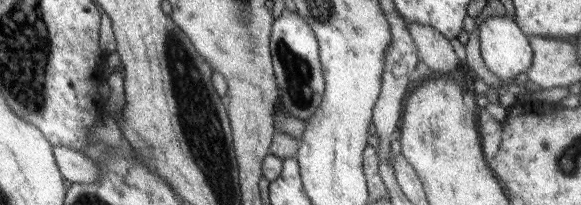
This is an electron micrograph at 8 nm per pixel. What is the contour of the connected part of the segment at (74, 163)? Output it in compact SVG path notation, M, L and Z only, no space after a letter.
M66 146L53 147L53 154L65 180L72 183L90 183L100 177L99 166L81 151Z

